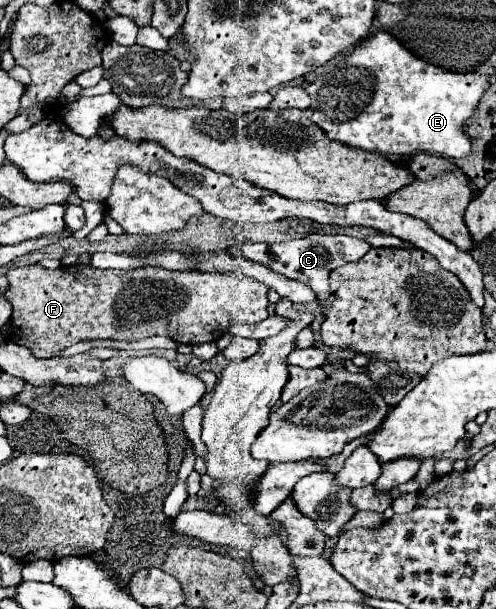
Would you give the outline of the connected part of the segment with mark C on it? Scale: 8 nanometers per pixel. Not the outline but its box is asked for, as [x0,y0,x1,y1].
[240,233,370,293]

